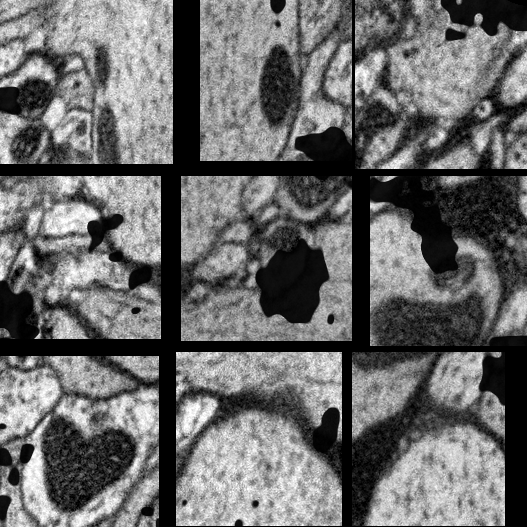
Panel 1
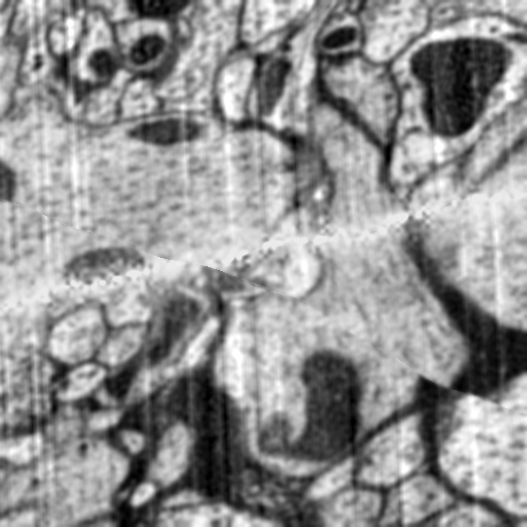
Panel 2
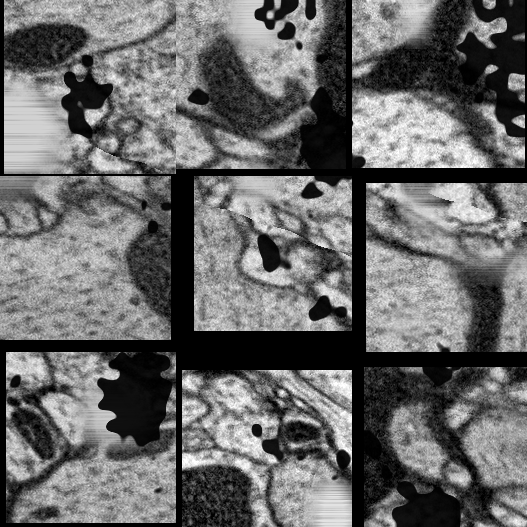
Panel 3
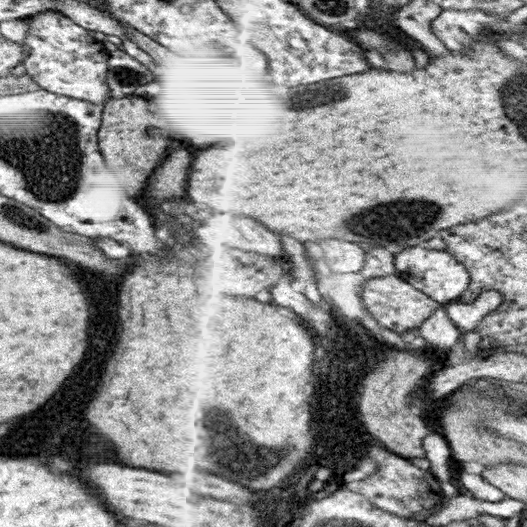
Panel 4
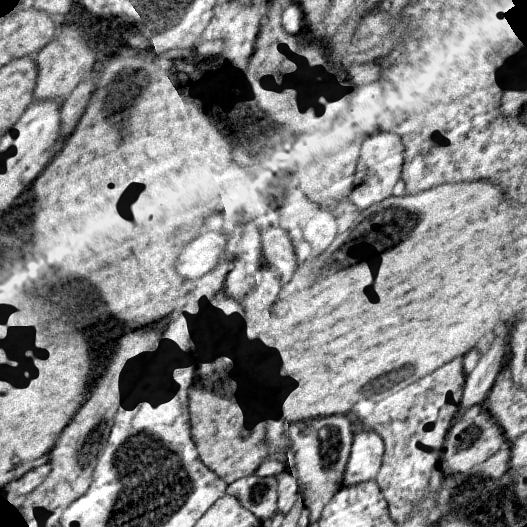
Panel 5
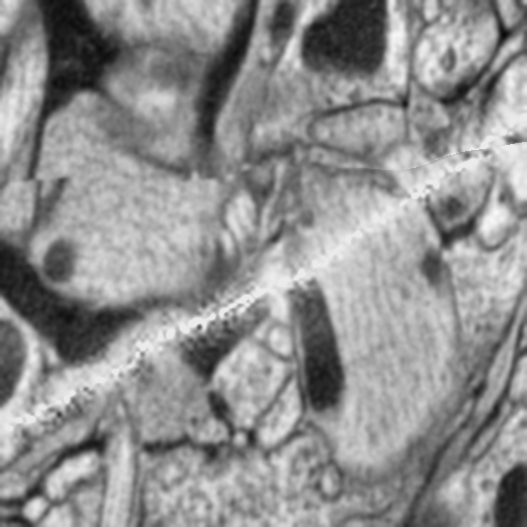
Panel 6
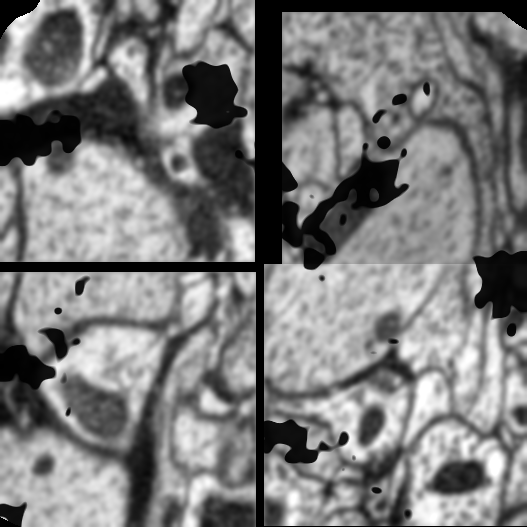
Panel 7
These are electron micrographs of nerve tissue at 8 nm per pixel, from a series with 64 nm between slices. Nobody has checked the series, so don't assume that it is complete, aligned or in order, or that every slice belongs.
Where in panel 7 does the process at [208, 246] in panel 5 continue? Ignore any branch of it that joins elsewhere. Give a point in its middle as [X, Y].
[198, 303]

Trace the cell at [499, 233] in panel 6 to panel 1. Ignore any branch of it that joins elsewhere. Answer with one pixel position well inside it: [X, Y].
[71, 216]

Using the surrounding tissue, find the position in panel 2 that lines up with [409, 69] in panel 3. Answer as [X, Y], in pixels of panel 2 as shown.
[526, 354]

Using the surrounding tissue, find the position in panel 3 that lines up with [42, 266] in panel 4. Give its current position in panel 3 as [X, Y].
[421, 269]

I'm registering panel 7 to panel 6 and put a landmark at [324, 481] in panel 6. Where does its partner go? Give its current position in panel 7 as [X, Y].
[417, 97]

